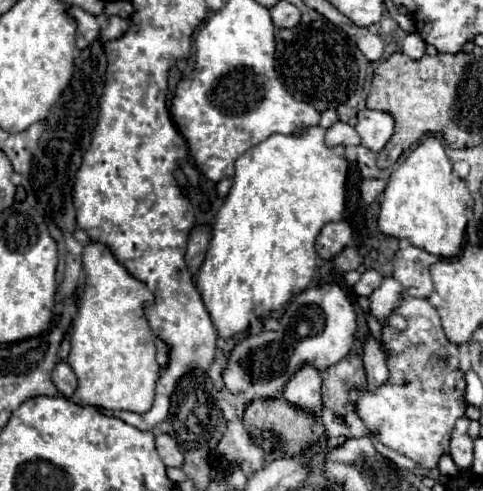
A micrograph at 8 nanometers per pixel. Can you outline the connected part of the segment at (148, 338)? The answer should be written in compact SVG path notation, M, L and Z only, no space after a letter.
M88 241L84 245L82 259L84 259L82 299L78 307L78 317L72 323L72 331L70 331L72 349L68 355L68 363L78 377L78 389L70 399L78 405L94 405L94 407L102 407L108 411L126 409L134 413L146 413L152 407L156 381L160 377L160 367L156 363L154 333L144 317L144 305L152 303L154 297L142 281L132 277L124 269L124 265L116 261L108 245Z

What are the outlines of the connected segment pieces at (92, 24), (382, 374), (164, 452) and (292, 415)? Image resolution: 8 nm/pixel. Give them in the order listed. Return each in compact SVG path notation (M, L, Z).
M70 7L70 15L76 17L76 23L78 23L76 45L78 45L78 49L86 49L88 45L92 45L92 41L96 41L100 25L94 15L90 15L78 7Z
M368 337L366 345L364 345L364 369L366 369L366 377L368 377L368 385L366 389L372 393L376 391L380 385L388 383L388 365L386 365L386 355L382 353L378 341L374 337Z
M158 435L156 437L156 449L158 449L160 459L164 461L164 465L182 467L184 457L182 457L182 453L178 449L178 443L170 435Z
M262 399L262 401L252 401L246 411L244 411L244 427L248 429L248 435L254 441L262 441L264 433L272 433L278 437L278 451L282 453L282 457L294 457L298 453L302 453L304 449L312 449L316 447L316 443L320 441L322 433L324 433L324 425L314 417L308 415L304 411L298 411L294 405L290 405L284 399Z

